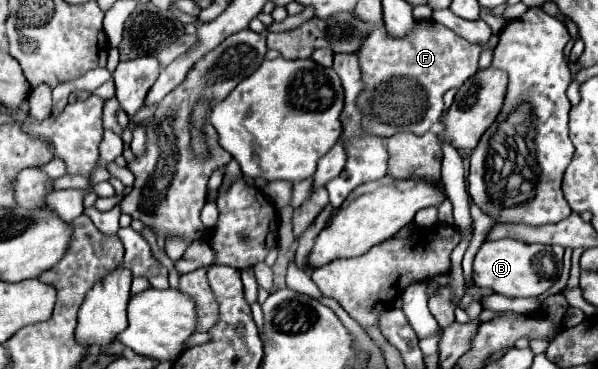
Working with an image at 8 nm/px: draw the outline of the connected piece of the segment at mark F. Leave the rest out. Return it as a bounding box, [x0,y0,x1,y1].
[355,20,499,136]

